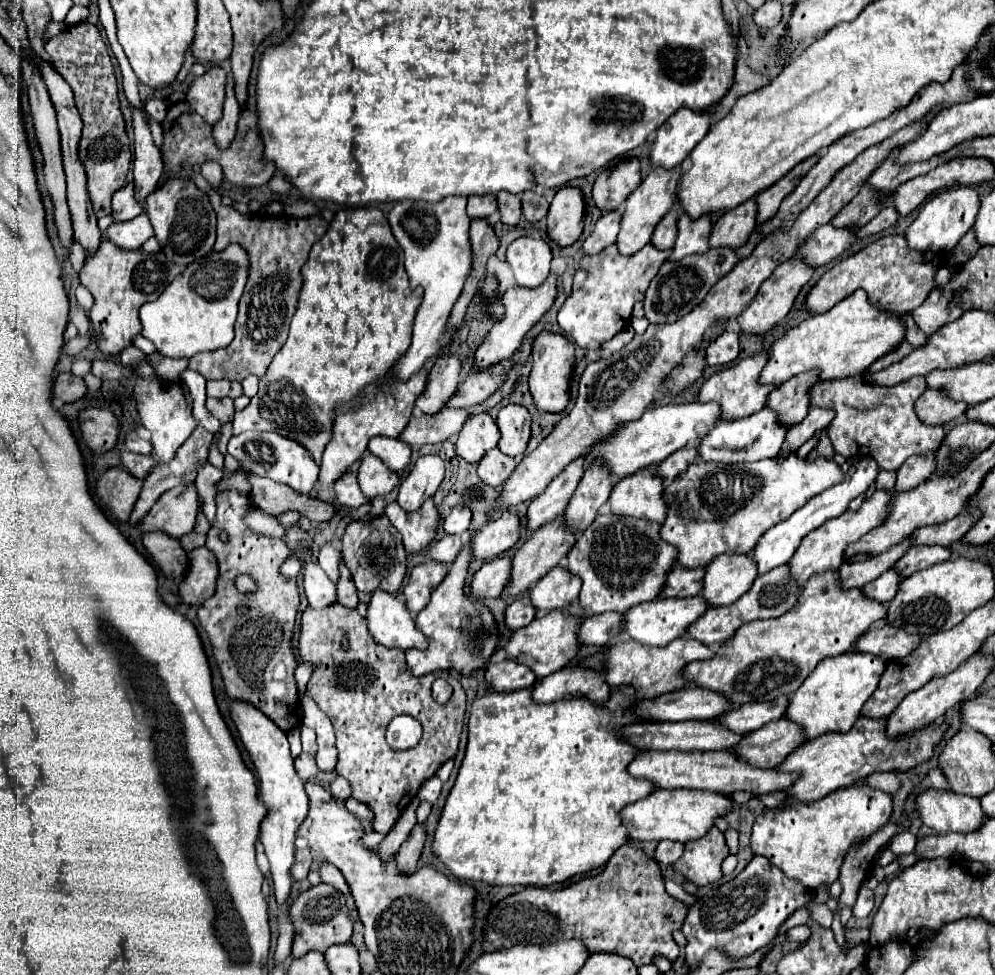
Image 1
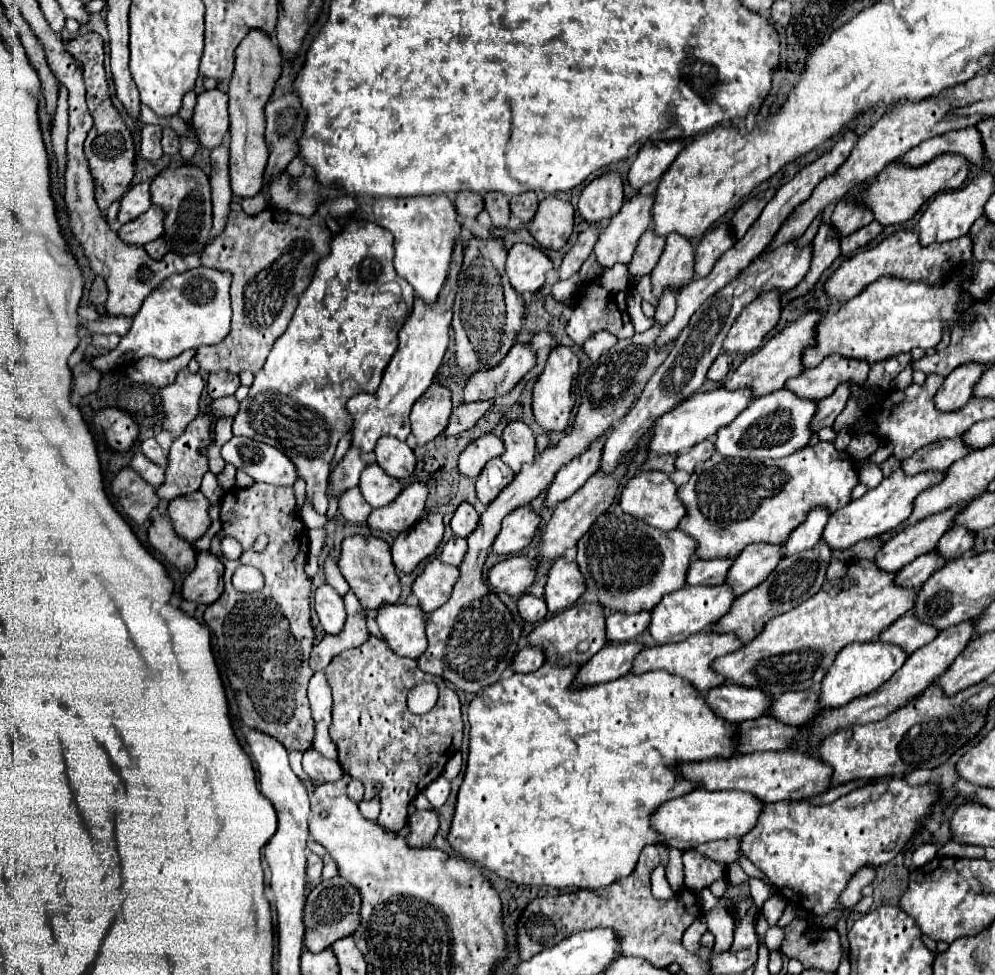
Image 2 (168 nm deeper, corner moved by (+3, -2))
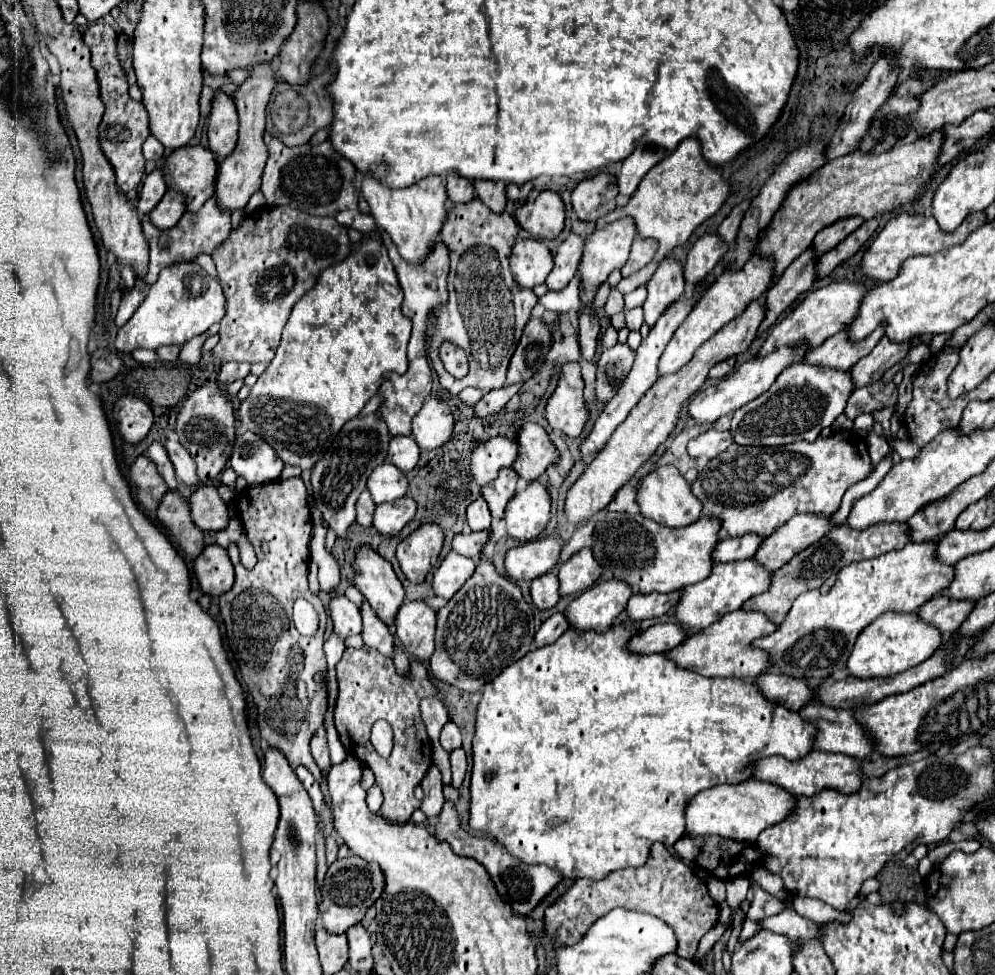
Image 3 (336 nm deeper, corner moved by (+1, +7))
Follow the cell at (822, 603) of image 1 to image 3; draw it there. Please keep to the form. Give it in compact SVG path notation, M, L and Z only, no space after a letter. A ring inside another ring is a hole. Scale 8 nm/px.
M936 541L908 543L900 551L850 563L838 573L836 585L828 595L822 595L818 589L802 593L794 601L780 629L754 641L754 647L770 653L774 673L808 679L810 683L818 683L828 677L846 679L846 661L864 627L886 611L918 611L936 593L948 589L952 579L954 565L946 565L936 559Z

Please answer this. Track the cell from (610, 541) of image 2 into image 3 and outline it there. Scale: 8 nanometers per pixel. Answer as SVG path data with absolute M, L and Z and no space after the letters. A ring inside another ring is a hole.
M608 513L596 523L592 551L614 579L622 579L630 583L630 587L638 587L640 593L672 593L710 575L714 565L712 551L720 541L718 531L720 519L714 515L702 515L696 523L682 529L670 529L642 515Z

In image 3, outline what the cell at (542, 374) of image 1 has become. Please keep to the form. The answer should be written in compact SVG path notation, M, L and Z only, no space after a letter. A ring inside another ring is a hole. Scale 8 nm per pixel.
M566 363L562 367L558 387L546 405L546 419L550 427L560 429L566 437L578 437L590 419L582 389L584 381L580 375L580 365Z

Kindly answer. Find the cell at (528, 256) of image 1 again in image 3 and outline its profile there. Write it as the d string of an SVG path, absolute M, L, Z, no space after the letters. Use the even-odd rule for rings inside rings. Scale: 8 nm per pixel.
M520 239L510 255L510 267L520 287L534 287L544 283L552 271L552 253L536 239Z

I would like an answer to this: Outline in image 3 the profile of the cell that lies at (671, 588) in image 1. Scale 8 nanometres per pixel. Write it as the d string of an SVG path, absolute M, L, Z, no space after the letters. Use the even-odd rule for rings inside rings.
M760 535L726 537L718 543L718 547L714 551L714 561L726 563L726 561L734 561L734 559L750 559L758 551L762 541L764 541L764 537L760 537Z

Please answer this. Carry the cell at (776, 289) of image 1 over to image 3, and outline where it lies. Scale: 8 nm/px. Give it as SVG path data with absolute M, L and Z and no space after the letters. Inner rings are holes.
M752 301L744 313L740 313L736 319L726 323L714 337L710 337L702 347L698 347L698 351L694 353L688 365L684 365L678 373L658 377L658 381L638 401L638 407L630 411L622 427L614 431L614 435L610 437L606 447L600 451L600 455L592 461L592 465L588 465L582 477L570 487L568 497L566 497L566 515L572 523L588 521L596 511L604 509L610 503L614 493L654 455L658 445L662 445L668 439L668 435L674 431L680 419L682 405L702 387L702 383L708 377L708 371L716 363L726 361L734 355L740 355L750 347L762 319L764 319L762 303Z

